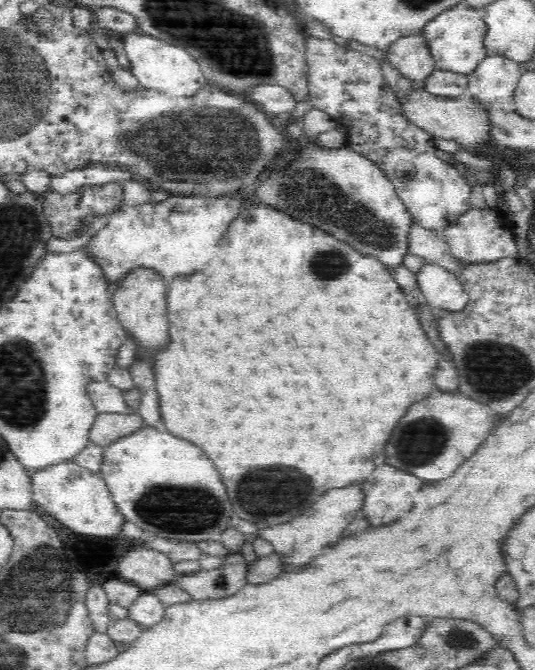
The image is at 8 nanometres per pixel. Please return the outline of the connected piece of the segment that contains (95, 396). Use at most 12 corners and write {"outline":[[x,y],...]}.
{"outline":[[104,379],[84,391],[98,413],[134,414],[122,391]]}

